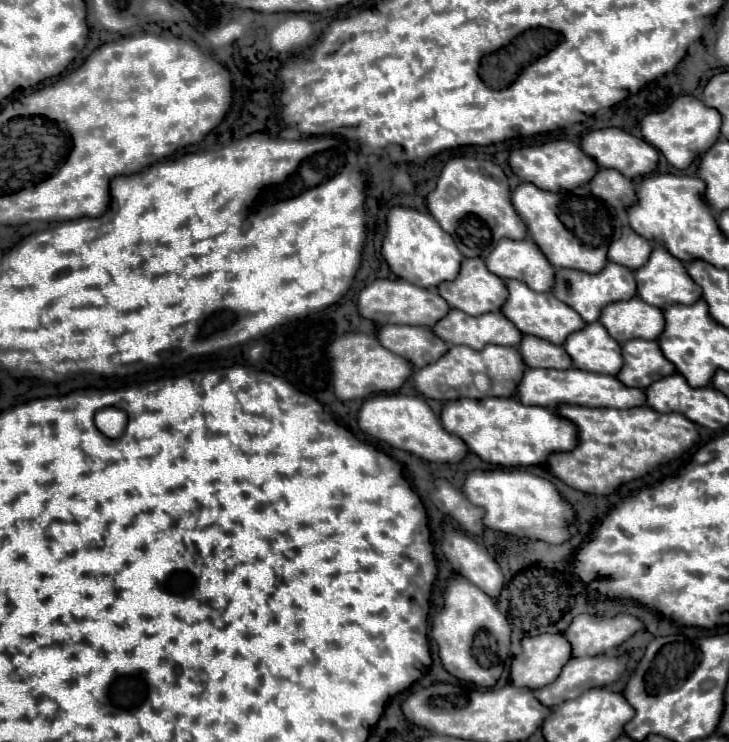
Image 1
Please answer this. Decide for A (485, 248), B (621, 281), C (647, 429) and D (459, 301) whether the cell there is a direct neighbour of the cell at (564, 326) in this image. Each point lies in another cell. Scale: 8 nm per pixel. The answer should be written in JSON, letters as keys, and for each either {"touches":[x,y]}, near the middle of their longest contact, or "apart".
{"A":"apart","B":{"touches":[570,306]},"C":"apart","D":{"touches":[507,296]}}

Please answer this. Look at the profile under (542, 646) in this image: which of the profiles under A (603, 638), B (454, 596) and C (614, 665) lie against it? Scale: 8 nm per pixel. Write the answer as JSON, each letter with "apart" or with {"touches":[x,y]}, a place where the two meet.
{"A":{"touches":[570,644]},"B":{"touches":[508,661]},"C":{"touches":[555,678]}}

